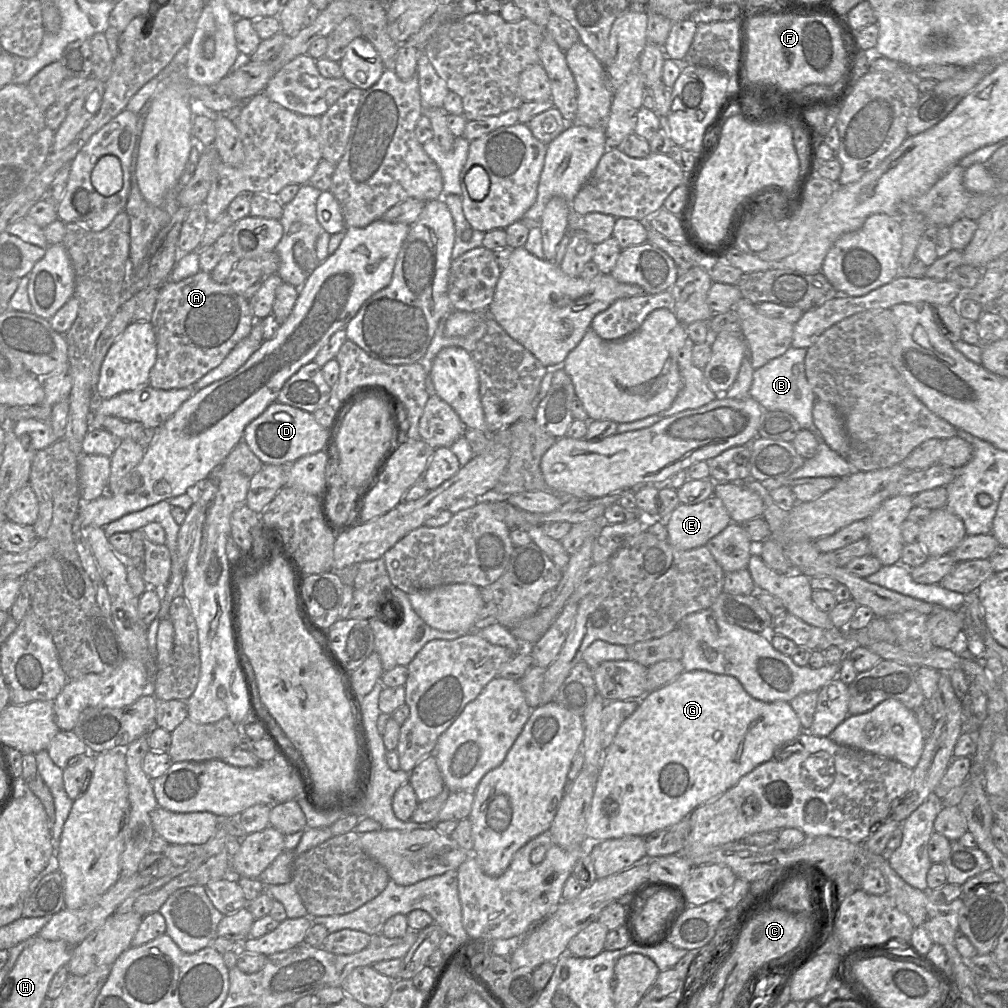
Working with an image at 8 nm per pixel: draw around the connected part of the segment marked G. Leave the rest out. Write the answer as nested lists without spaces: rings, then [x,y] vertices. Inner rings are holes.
[[[705,670],[684,671],[670,683],[668,683],[654,691],[647,693],[641,699],[627,699],[627,700],[639,700],[639,704],[638,704],[638,707],[636,708],[636,710],[621,723],[612,743],[603,752],[603,756],[602,756],[602,760],[601,760],[601,764],[600,764],[600,768],[598,771],[597,780],[596,780],[596,784],[595,784],[594,795],[592,798],[591,807],[590,807],[590,811],[588,813],[586,827],[585,827],[586,839],[590,840],[591,842],[599,842],[599,841],[606,840],[606,839],[621,838],[621,837],[628,836],[628,835],[636,835],[636,836],[646,837],[655,831],[662,830],[668,826],[678,823],[680,820],[682,820],[684,817],[688,816],[693,810],[698,808],[700,805],[707,803],[707,802],[711,801],[712,799],[715,799],[716,797],[719,797],[724,792],[726,792],[728,789],[735,786],[741,777],[750,773],[757,766],[773,759],[775,750],[779,745],[781,745],[787,741],[794,740],[803,730],[800,719],[797,716],[797,714],[795,713],[795,711],[793,710],[793,708],[791,707],[790,702],[786,702],[786,701],[764,702],[764,701],[755,699],[754,697],[752,697],[750,694],[748,694],[746,692],[744,687],[741,685],[741,683],[735,677],[730,676],[730,675],[716,674],[716,673],[708,672]]]

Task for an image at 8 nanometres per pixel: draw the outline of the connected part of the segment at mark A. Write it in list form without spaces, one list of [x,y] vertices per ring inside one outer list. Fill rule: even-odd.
[[[199,271],[179,282],[165,281],[150,320],[156,336],[157,356],[150,370],[149,385],[162,390],[194,387],[199,379],[219,366],[230,351],[250,335],[255,320],[249,299],[236,293],[225,282],[215,282],[210,273]]]

